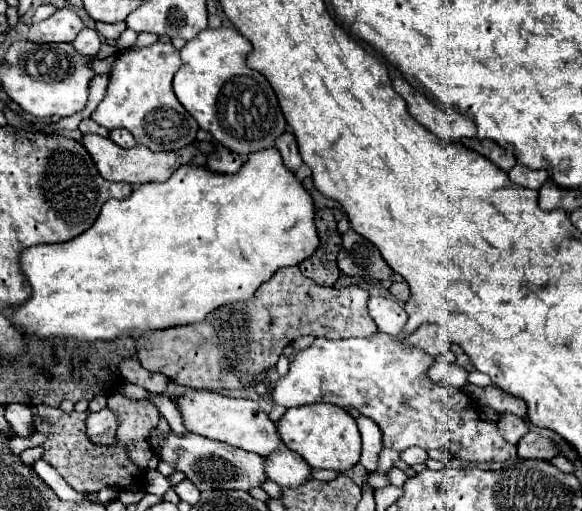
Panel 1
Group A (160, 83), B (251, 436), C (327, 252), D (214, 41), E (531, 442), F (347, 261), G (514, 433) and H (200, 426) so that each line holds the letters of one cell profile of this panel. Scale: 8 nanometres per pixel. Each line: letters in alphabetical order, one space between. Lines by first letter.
A
B H
C
D
E
F
G

